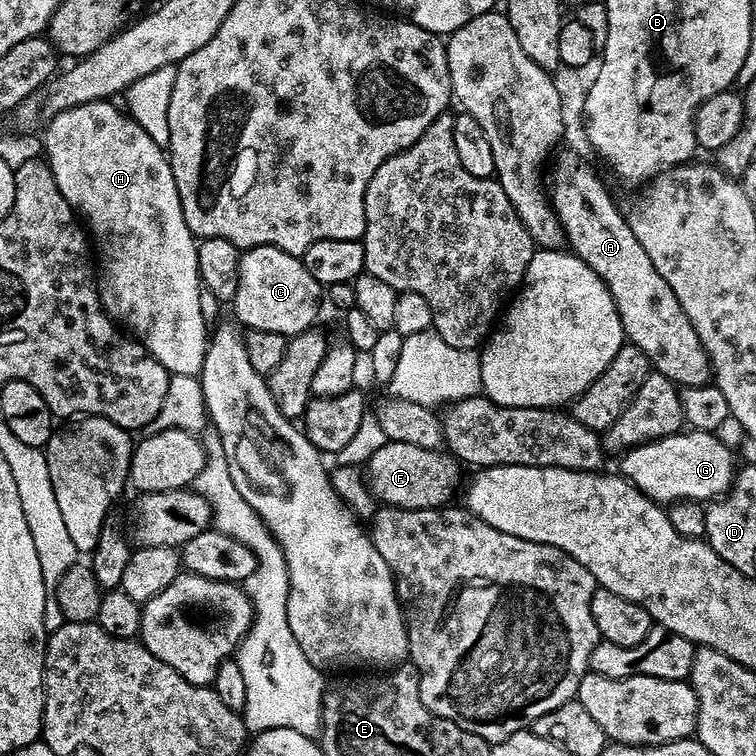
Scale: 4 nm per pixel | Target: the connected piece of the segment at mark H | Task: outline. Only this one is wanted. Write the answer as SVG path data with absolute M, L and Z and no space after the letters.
M95 100L86 102L82 106L74 106L70 110L59 112L57 116L51 117L47 121L48 129L42 132L43 155L54 174L54 182L58 182L58 190L62 194L62 198L66 198L72 211L82 217L87 231L93 237L96 235L100 239L97 244L95 241L94 248L98 253L98 276L102 281L100 302L104 305L105 312L112 317L117 325L123 326L135 339L139 340L150 355L158 358L158 362L162 362L164 369L171 375L199 377L206 358L210 328L204 323L199 305L201 282L198 270L198 250L196 249L198 240L193 236L190 226L186 226L186 218L182 214L182 202L178 198L178 186L174 186L174 174L171 164L168 163L165 149L156 144L154 138L150 138L150 134L146 134L146 130L142 130L142 126L138 126L138 122L132 119L123 107L115 108L114 105L115 103L106 100Z

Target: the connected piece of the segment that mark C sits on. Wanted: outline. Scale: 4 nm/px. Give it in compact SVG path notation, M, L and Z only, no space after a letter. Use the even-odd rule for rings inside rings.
M274 246L249 248L241 255L240 278L234 301L234 320L237 325L253 332L273 332L291 338L317 323L316 315L320 312L320 302L322 304L322 286L314 278L314 274L306 270L301 257L286 254L286 250L278 250Z

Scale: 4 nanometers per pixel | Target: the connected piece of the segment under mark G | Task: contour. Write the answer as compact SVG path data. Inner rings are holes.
M681 430L672 436L651 440L631 448L629 452L619 457L620 468L624 479L631 480L635 488L642 494L649 496L661 506L667 506L674 500L699 500L711 502L724 495L732 487L736 478L738 463L736 456L719 440L716 432L698 432L695 430Z

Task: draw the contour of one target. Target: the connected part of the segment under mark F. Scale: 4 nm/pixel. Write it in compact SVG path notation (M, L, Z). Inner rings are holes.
M389 440L368 459L366 483L376 500L390 508L442 508L451 505L452 495L461 491L460 471L460 461L447 451Z

